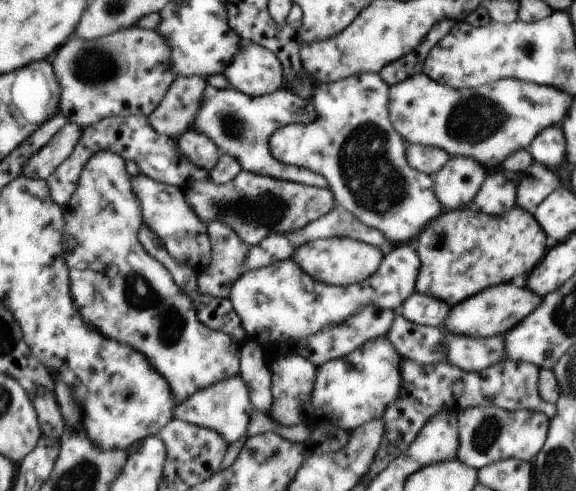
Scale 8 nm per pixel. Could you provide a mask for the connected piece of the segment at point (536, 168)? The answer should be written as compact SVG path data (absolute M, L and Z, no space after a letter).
M533 161L519 176L515 204L530 214L546 196L560 186L558 177L548 167L536 161Z

